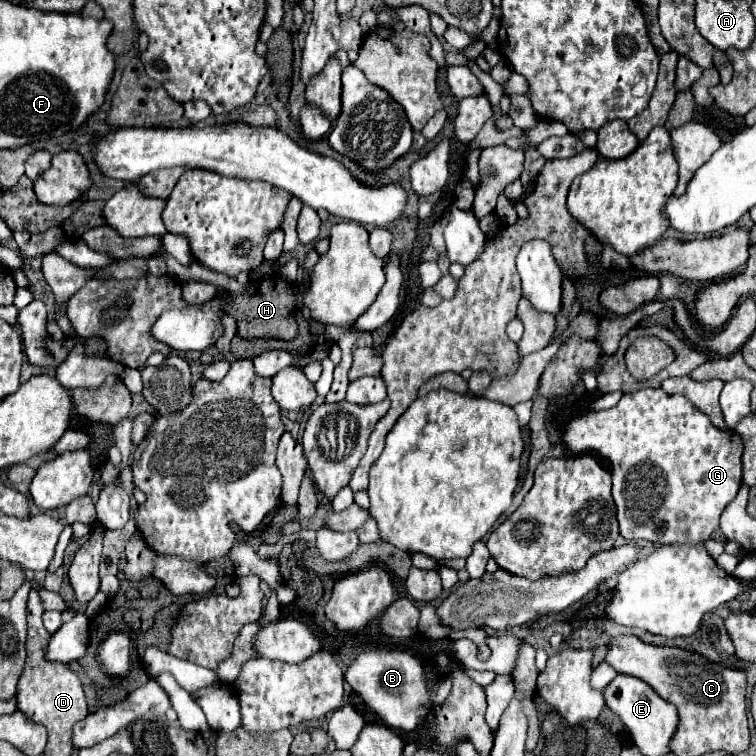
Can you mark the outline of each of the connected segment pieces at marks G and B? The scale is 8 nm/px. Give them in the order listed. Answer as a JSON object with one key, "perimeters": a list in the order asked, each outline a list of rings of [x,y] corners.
{"perimeters":[[[[644,388],[638,392],[630,392],[624,394],[622,400],[610,408],[610,410],[600,410],[600,412],[588,412],[576,420],[572,420],[566,428],[564,434],[564,444],[570,450],[570,454],[578,454],[578,452],[586,452],[586,450],[594,450],[600,456],[606,456],[612,464],[612,496],[614,496],[614,504],[618,510],[618,522],[620,522],[620,534],[628,540],[628,542],[652,542],[652,544],[704,544],[710,534],[718,528],[718,520],[720,514],[724,512],[724,508],[728,506],[728,502],[738,494],[738,488],[742,484],[742,440],[736,432],[730,430],[718,430],[716,426],[712,426],[710,418],[704,416],[700,410],[696,410],[684,396],[670,396],[666,394],[662,388]]],[[[380,648],[366,650],[356,656],[356,660],[346,670],[344,678],[352,686],[352,690],[366,702],[366,706],[374,710],[380,716],[380,720],[386,722],[386,726],[390,728],[410,732],[430,712],[424,672],[420,662],[412,654]]]]}

